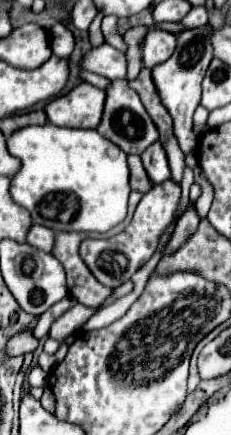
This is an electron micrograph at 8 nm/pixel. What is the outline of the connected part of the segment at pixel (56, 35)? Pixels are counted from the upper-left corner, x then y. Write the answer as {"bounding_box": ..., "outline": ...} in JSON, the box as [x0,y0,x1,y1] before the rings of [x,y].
{"bounding_box":[49,24,75,58],"outline":[[[55,24],[49,30],[49,44],[51,44],[51,50],[53,50],[55,56],[69,58],[71,52],[73,52],[73,48],[75,48],[75,36],[63,24]]]}

